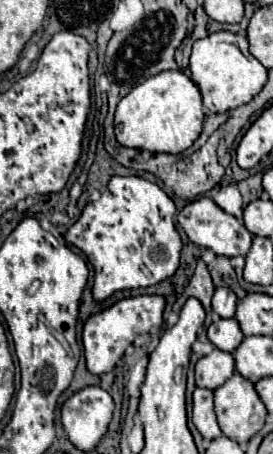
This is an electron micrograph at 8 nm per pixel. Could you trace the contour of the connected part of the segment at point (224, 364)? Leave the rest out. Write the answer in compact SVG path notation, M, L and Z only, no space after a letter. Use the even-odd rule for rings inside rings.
M214 349L208 357L202 357L196 363L196 387L216 389L224 385L234 375L232 355L220 349Z

